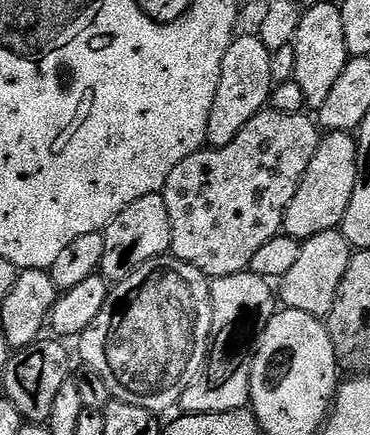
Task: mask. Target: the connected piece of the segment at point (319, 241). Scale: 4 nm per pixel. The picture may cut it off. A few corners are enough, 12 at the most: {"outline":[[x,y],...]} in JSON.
{"outline":[[338,229],[303,241],[281,304],[329,318],[352,247]]}

